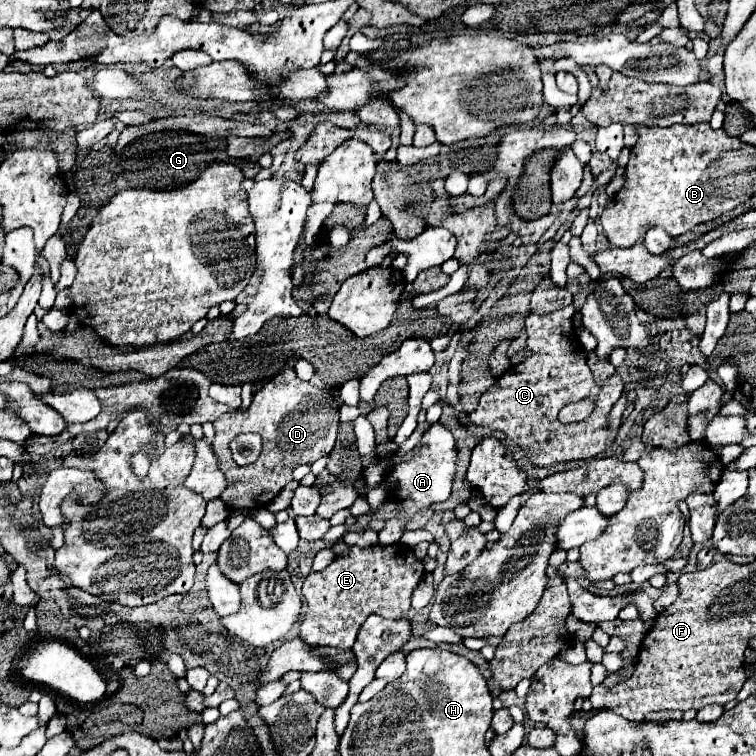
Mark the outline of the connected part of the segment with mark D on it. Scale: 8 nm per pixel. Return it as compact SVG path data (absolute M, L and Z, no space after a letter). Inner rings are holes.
M286 369L254 393L248 409L228 411L218 417L218 421L214 421L214 429L214 453L218 455L220 469L226 475L226 489L220 499L228 509L262 509L284 485L292 481L296 465L310 465L332 451L338 431L338 401L328 389L318 389L312 383L302 381L294 369ZM250 431L262 437L262 453L254 465L238 467L230 453L230 441L240 433Z

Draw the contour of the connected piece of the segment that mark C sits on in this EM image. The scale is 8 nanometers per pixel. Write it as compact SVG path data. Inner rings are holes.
M570 304L546 315L530 314L525 319L528 349L532 355L518 365L512 365L486 393L482 393L478 407L468 413L468 421L480 427L490 427L506 435L510 443L520 445L526 457L536 467L554 467L558 463L592 459L606 451L614 437L606 431L606 415L624 391L620 373L610 375L598 383L586 365L586 353L579 349L567 332L575 332L572 315L576 308ZM592 399L594 411L584 421L562 425L558 411L572 401Z

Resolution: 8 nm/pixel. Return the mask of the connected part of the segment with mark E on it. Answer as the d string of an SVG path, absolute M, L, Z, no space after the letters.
M400 543L372 547L352 545L346 555L336 557L324 571L312 571L304 579L302 595L306 607L304 621L300 625L300 637L308 645L350 649L356 641L360 625L368 615L376 613L386 619L396 619L408 613L412 591L422 581L422 575L424 563L406 545L404 549Z

